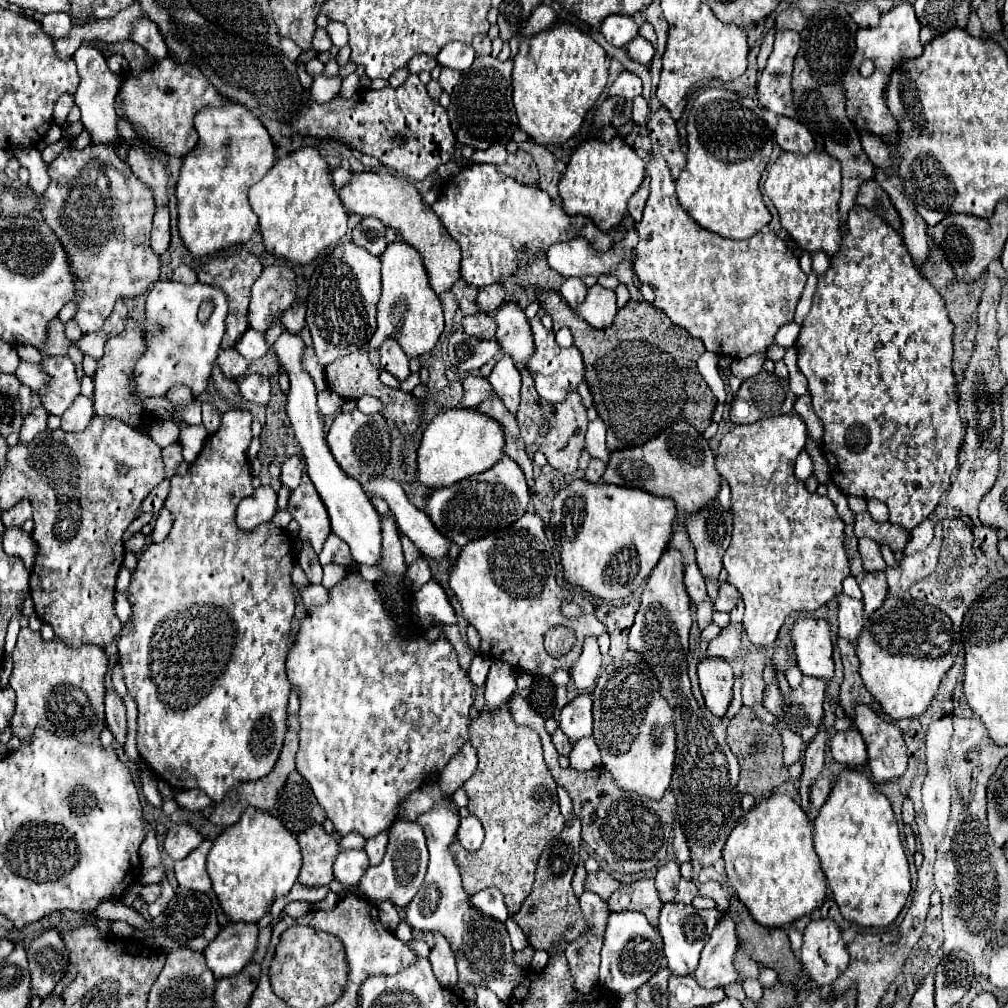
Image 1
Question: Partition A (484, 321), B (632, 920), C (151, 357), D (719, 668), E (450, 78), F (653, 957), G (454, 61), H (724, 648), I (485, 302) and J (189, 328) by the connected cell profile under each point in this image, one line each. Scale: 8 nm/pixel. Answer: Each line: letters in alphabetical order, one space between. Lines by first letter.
A
B F
C J
D
E
G
H
I

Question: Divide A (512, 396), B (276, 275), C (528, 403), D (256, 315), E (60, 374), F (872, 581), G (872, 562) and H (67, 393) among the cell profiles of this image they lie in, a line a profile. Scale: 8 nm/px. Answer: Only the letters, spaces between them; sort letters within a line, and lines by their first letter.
A
B D
C
E H
F
G

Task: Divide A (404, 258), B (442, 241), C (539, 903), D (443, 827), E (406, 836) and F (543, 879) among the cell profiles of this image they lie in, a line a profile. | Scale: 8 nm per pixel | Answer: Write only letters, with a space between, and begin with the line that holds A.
A
B
C F
D
E

